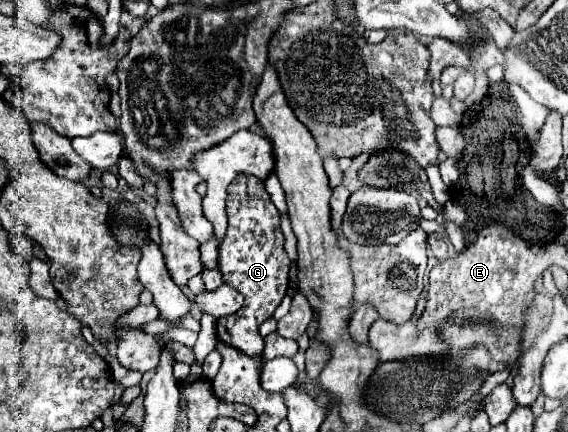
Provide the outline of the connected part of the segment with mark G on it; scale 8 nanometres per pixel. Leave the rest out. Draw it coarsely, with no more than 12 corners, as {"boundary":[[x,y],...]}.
{"boundary":[[265,184],[227,188],[219,270],[243,292],[217,338],[263,352],[259,324],[289,288],[281,218]]}

